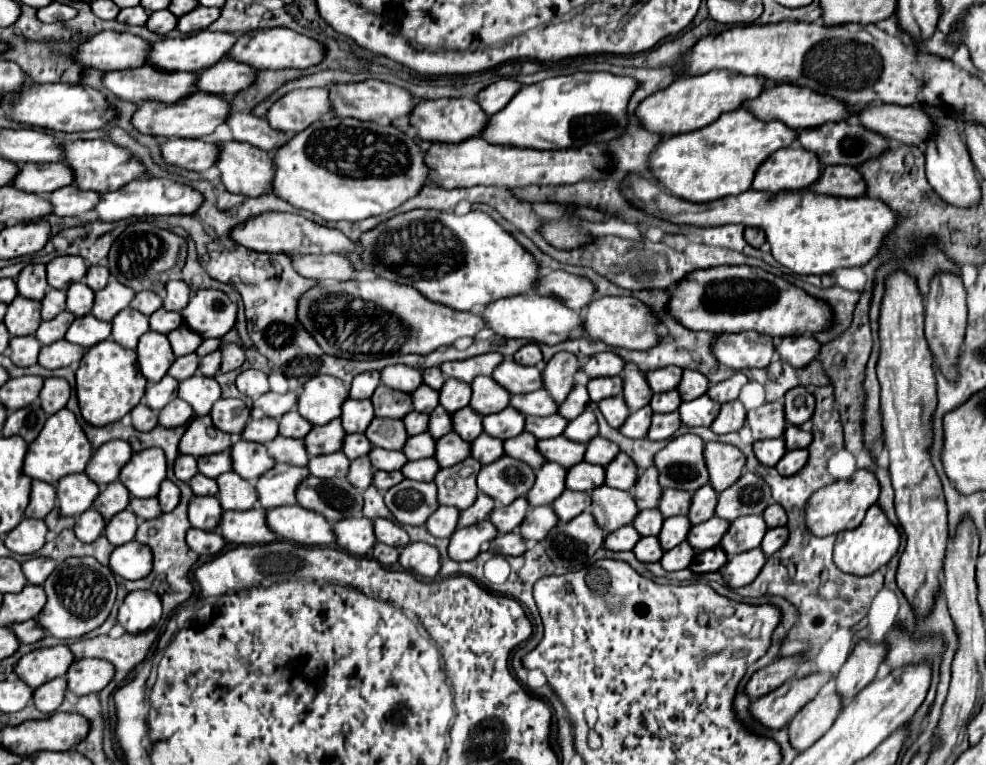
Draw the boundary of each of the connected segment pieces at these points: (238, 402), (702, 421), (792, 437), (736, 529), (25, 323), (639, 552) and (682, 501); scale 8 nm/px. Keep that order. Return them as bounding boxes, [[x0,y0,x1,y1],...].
[[210,399,250,435],[678,395,720,427],[784,425,812,449],[720,517,768,557],[4,297,42,337],[634,537,664,561],[658,489,692,517]]

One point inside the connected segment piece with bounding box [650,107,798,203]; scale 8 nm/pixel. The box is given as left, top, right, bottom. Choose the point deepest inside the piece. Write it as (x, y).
(720, 159)

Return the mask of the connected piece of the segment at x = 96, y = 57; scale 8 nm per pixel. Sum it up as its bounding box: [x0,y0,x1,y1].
[74,31,150,71]

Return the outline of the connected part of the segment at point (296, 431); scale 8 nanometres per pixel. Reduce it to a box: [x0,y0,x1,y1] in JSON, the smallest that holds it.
[280,411,314,437]

